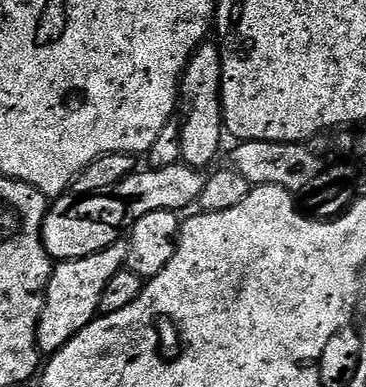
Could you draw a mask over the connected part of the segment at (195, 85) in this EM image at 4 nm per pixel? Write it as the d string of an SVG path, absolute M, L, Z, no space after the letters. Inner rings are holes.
M205 39L193 51L184 75L180 79L182 98L182 117L180 138L182 139L181 162L201 171L207 170L212 160L220 153L220 140L225 140L224 108L220 102L220 84L222 83L222 55L215 40Z

